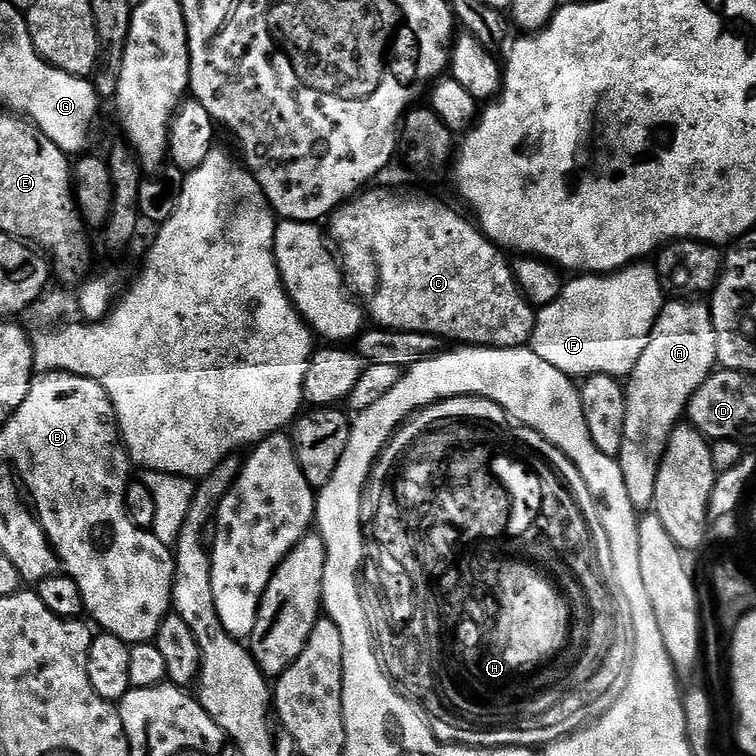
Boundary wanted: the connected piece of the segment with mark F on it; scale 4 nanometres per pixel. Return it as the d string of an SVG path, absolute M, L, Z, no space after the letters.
M648 262L630 264L619 272L577 275L561 287L556 300L535 313L531 350L554 370L573 378L627 377L665 300L655 267Z

